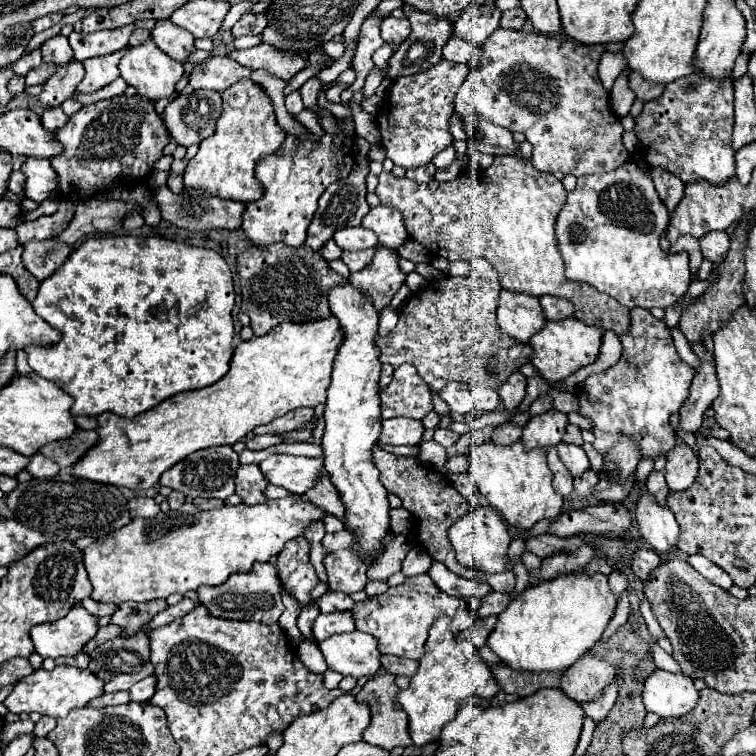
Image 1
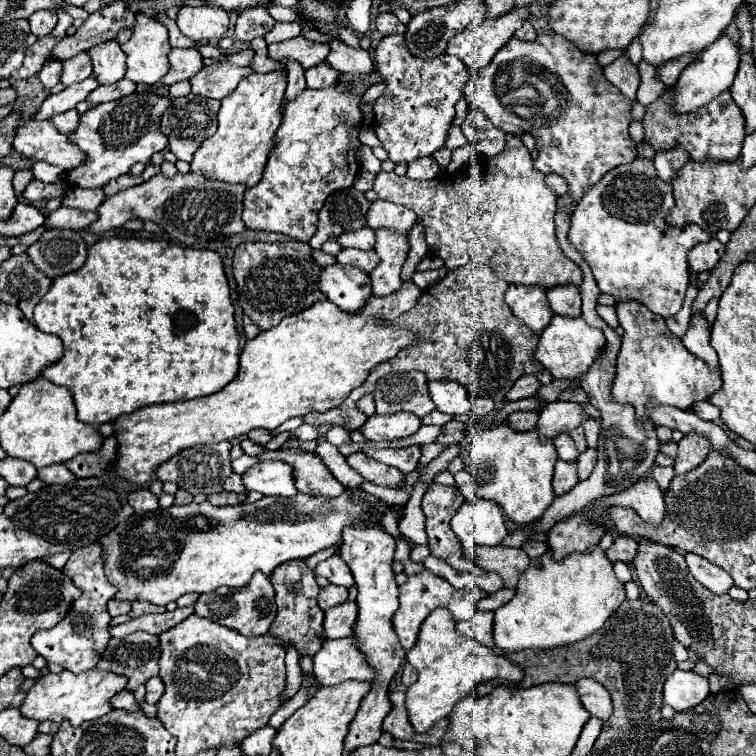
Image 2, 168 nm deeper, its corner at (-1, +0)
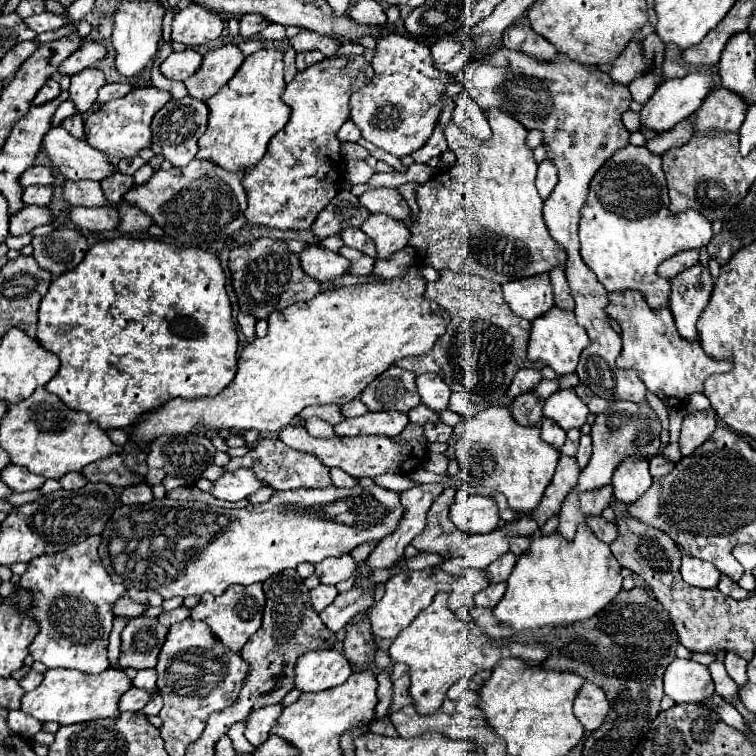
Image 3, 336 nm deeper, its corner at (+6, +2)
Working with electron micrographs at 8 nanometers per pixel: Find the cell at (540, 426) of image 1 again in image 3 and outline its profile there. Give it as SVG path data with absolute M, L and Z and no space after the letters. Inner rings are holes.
M572 388L554 392L544 404L544 416L554 420L564 430L582 428L588 414L590 414L588 406L576 396Z

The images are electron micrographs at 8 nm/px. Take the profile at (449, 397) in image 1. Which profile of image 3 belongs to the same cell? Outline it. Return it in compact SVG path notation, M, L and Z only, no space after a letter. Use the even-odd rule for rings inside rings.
M422 374L416 376L416 386L422 396L422 404L426 404L430 410L446 410L450 400L450 388L444 384L444 380L438 374Z

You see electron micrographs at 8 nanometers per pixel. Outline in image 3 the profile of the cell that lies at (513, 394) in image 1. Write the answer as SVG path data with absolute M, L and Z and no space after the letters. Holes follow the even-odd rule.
M524 368L524 370L518 370L518 374L514 376L510 388L508 388L508 396L510 398L516 398L528 390L534 390L538 386L538 382L542 380L542 374L540 370L534 370L534 368Z

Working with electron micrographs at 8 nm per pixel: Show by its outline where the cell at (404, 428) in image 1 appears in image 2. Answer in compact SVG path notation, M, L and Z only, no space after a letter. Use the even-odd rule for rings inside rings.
M393 414L393 416L371 416L361 426L361 432L367 440L401 440L413 436L421 426L421 420L415 414Z

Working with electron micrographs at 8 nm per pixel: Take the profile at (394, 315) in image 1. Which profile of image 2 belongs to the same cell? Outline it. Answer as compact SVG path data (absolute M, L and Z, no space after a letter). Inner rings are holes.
M405 282L401 290L391 296L373 296L369 308L359 316L347 316L347 312L329 300L307 308L307 312L287 316L275 328L247 340L241 352L239 374L223 390L203 398L155 404L119 416L113 422L117 458L109 472L121 480L143 486L153 480L159 464L185 448L235 440L253 428L275 430L291 416L327 412L341 406L349 392L365 382L373 366L391 360L401 348L413 342L411 332L375 322L379 318L399 318L415 306L419 296L421 290L417 292L413 282Z

